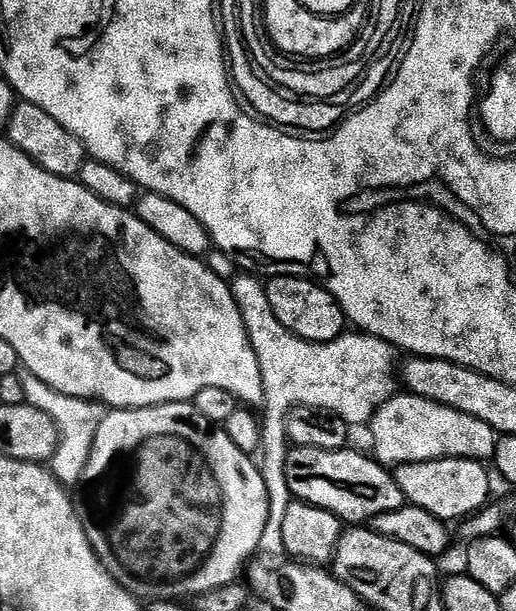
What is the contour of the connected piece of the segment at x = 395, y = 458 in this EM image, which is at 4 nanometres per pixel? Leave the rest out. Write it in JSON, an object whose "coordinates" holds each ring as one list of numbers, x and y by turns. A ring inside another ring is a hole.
{"coordinates":[[407,392,397,393,388,402,382,403,370,423,372,429,372,446,377,462,395,468,406,462,429,462,435,458,479,458,491,460,496,451,498,430,496,426,486,424,466,412,458,412,449,406,420,398]]}

